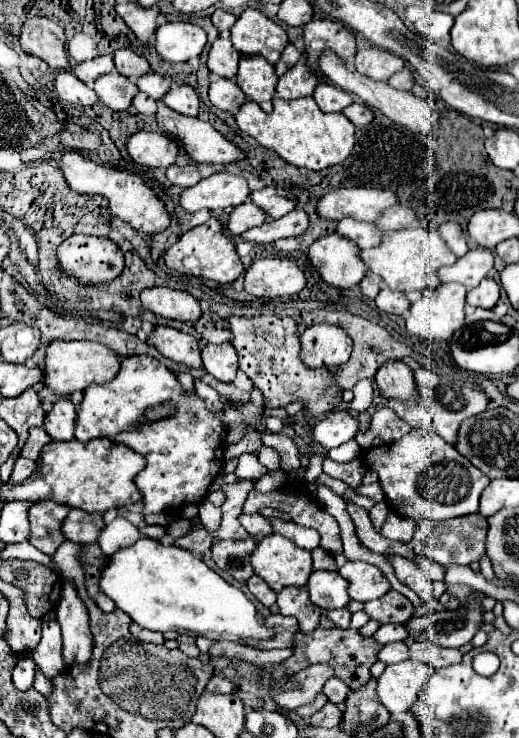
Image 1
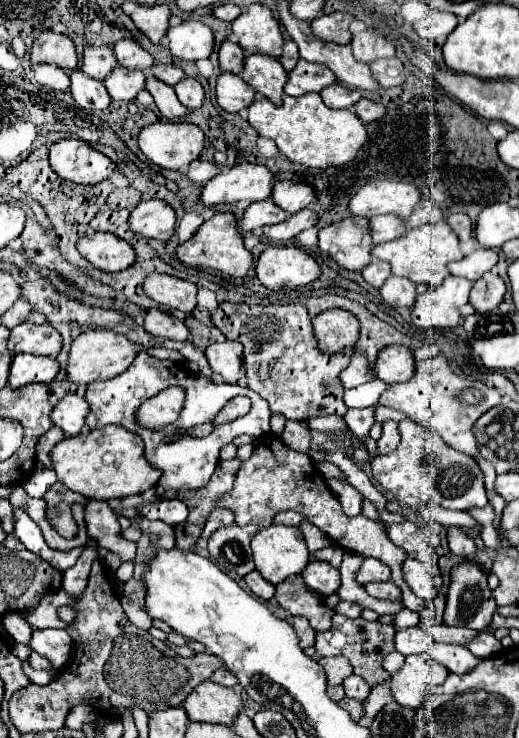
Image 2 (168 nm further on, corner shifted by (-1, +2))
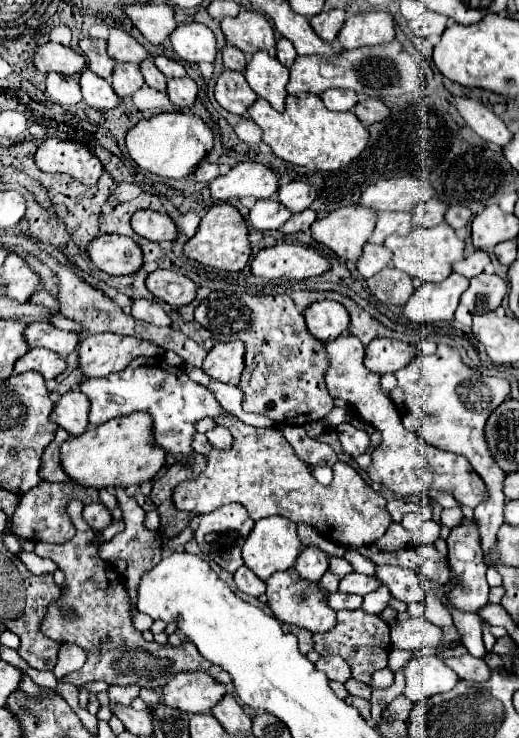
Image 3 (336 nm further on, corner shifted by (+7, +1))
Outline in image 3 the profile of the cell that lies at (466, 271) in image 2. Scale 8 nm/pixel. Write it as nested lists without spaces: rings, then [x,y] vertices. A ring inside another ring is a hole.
[[[475,250],[475,252],[469,254],[467,258],[463,258],[461,262],[455,262],[455,264],[453,264],[453,270],[459,272],[459,274],[463,274],[465,278],[473,278],[473,276],[481,274],[489,262],[491,262],[491,258],[489,258],[487,252]]]

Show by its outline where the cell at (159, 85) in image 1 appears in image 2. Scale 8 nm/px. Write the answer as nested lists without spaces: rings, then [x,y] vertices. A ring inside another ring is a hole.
[[[153,65],[151,69],[149,69],[149,73],[155,77],[155,79],[159,79],[159,81],[163,81],[163,83],[167,83],[167,85],[177,85],[185,75],[183,75],[183,71],[179,69],[179,67],[175,67],[175,65]]]

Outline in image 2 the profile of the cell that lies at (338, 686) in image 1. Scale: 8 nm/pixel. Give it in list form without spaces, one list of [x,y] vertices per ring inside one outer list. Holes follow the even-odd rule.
[[[351,675],[349,679],[345,679],[343,689],[345,689],[345,697],[357,699],[357,701],[367,699],[367,695],[369,695],[369,685],[365,685],[365,681],[357,675]]]

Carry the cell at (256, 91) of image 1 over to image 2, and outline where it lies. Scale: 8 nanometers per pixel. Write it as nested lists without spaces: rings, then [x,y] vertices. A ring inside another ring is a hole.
[[[261,53],[245,57],[241,79],[257,93],[267,97],[273,105],[283,103],[283,85],[287,81],[287,71],[277,59]]]

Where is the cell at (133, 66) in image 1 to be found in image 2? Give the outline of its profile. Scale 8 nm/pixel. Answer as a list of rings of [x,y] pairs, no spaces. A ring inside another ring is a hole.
[[[117,41],[115,43],[115,57],[121,67],[147,71],[153,65],[153,57],[139,47],[135,41]]]

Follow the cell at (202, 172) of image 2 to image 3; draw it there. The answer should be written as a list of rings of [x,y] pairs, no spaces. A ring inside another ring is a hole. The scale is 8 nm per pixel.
[[[203,160],[203,162],[197,166],[197,170],[195,170],[195,178],[197,178],[199,182],[205,182],[205,184],[213,182],[217,176],[219,176],[219,166],[217,166],[217,164],[211,164],[211,162],[207,162],[207,160]]]

